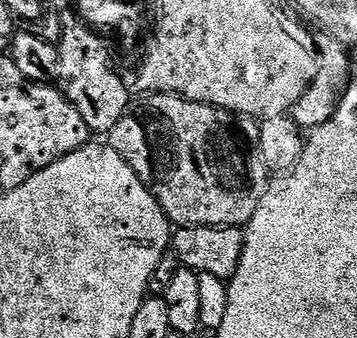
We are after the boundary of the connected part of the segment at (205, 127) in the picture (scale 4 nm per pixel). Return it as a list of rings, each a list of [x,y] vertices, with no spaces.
[[[141,94],[131,100],[125,112],[122,113],[121,120],[114,125],[110,132],[110,145],[127,161],[130,169],[134,169],[134,173],[138,173],[140,180],[152,188],[152,195],[160,202],[161,209],[177,228],[194,226],[243,228],[254,217],[254,209],[258,209],[258,205],[262,201],[260,187],[256,187],[256,183],[252,183],[252,164],[256,160],[248,158],[248,147],[244,147],[244,139],[240,139],[240,131],[236,131],[236,123],[232,123],[232,119],[228,119],[228,111],[221,107],[183,99],[180,95]]]

